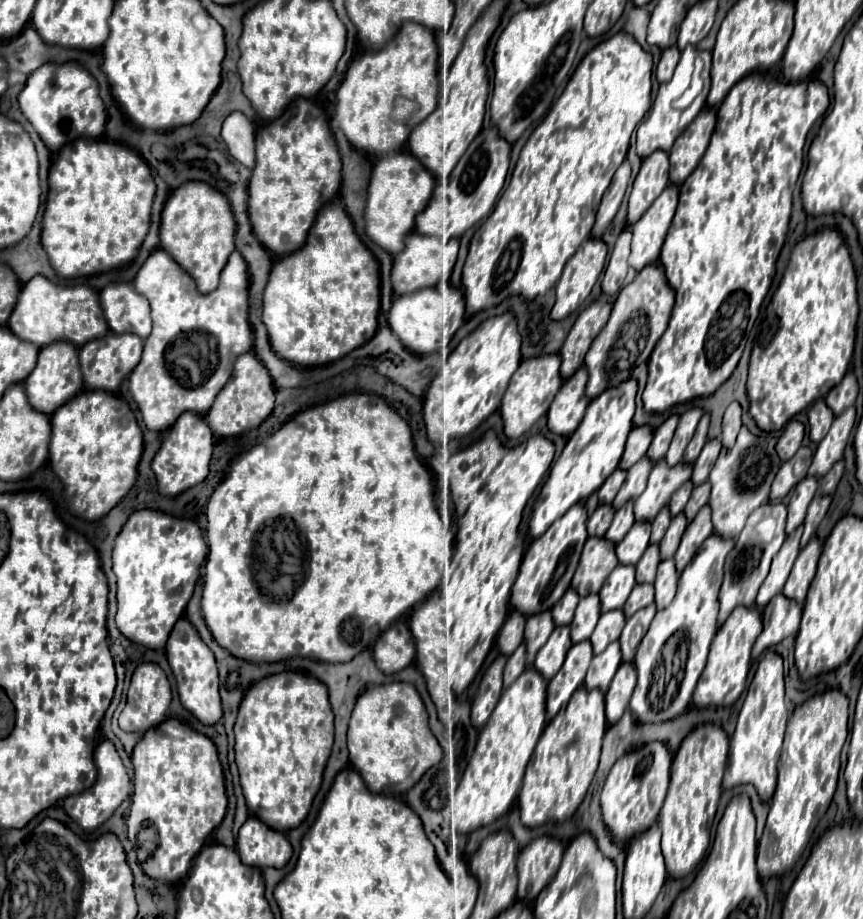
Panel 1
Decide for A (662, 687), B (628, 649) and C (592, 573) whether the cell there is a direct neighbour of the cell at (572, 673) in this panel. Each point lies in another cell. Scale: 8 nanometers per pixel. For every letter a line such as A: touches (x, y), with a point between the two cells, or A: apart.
A: apart
B: apart
C: apart

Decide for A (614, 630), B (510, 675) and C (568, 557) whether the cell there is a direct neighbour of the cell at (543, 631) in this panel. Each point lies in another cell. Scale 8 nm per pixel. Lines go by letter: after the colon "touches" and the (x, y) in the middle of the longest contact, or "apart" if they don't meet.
A: apart
B: touches (525, 653)
C: touches (537, 613)

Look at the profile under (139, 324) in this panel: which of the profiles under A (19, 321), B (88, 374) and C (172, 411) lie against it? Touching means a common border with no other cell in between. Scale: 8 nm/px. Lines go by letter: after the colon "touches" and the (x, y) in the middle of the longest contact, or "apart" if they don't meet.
A: touches (103, 312)
B: touches (127, 332)
C: touches (149, 306)

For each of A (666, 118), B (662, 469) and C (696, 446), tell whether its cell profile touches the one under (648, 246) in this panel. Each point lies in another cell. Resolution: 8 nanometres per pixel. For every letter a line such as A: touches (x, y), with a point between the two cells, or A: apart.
A: apart
B: apart
C: apart

